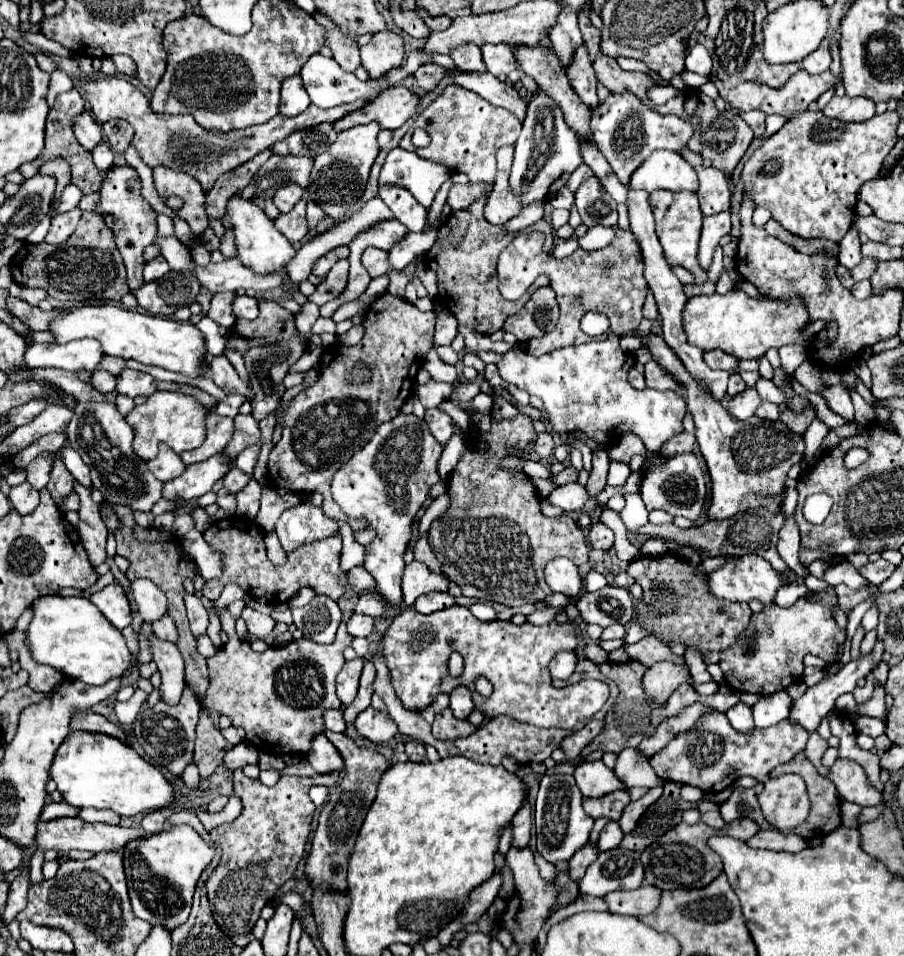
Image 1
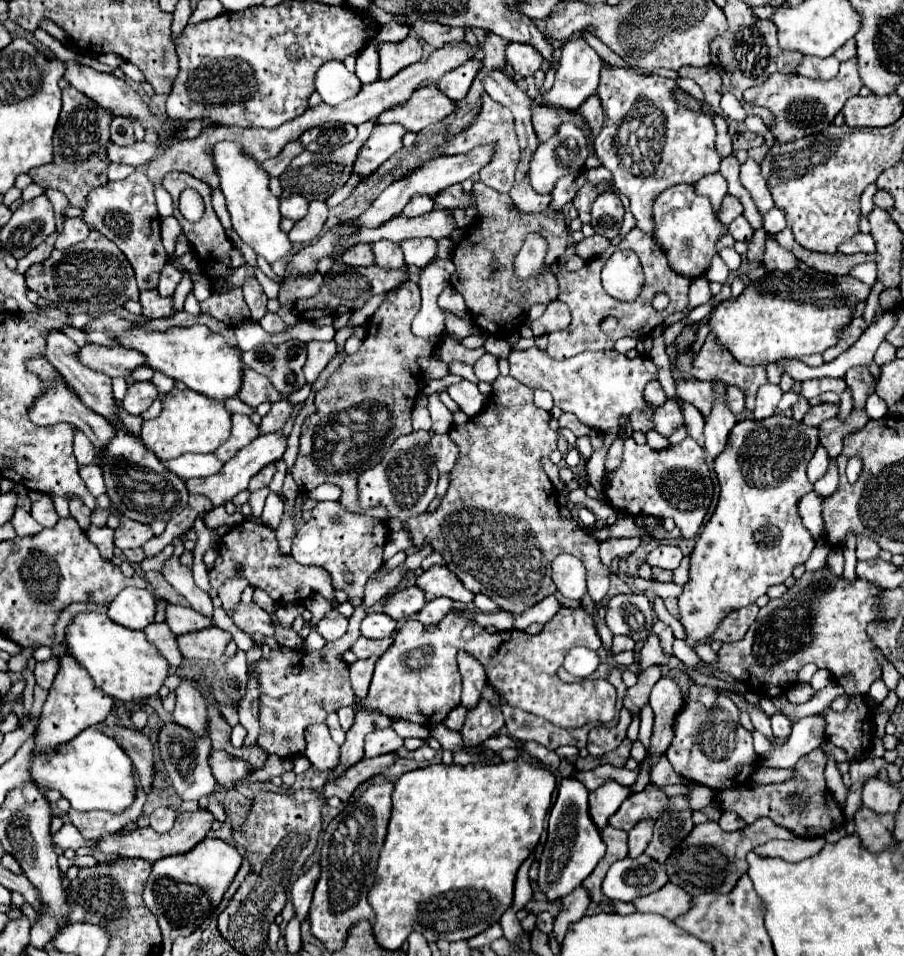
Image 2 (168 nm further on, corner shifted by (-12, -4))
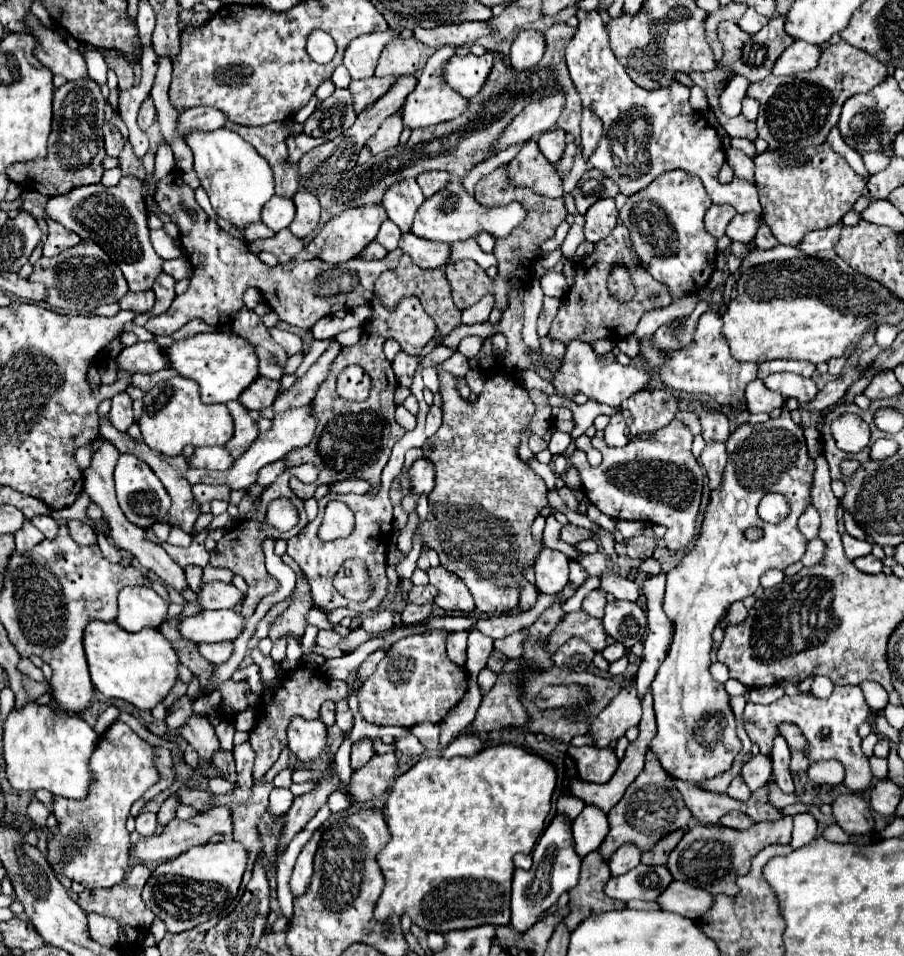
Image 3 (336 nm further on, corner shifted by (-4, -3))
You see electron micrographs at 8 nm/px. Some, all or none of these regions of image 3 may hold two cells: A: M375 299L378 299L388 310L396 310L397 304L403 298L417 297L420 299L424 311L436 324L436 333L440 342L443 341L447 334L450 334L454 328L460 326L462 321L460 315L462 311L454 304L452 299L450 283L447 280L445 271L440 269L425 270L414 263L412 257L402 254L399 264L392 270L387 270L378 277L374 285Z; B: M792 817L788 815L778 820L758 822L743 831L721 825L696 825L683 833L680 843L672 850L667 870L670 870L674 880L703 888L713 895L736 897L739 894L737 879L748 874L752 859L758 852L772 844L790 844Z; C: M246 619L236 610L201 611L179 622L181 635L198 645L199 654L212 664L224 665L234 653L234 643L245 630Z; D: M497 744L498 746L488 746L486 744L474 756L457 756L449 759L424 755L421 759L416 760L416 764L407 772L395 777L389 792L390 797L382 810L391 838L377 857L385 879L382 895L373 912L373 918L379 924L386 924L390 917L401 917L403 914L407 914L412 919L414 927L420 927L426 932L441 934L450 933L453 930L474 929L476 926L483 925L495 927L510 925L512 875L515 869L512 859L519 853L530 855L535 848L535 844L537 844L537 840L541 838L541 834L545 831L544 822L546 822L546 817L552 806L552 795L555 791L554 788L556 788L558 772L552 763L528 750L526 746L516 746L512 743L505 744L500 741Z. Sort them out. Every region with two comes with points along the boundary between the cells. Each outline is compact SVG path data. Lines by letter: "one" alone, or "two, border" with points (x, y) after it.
A: one
B: one
C: two, border (232, 642), (214, 642), (197, 643)
D: one

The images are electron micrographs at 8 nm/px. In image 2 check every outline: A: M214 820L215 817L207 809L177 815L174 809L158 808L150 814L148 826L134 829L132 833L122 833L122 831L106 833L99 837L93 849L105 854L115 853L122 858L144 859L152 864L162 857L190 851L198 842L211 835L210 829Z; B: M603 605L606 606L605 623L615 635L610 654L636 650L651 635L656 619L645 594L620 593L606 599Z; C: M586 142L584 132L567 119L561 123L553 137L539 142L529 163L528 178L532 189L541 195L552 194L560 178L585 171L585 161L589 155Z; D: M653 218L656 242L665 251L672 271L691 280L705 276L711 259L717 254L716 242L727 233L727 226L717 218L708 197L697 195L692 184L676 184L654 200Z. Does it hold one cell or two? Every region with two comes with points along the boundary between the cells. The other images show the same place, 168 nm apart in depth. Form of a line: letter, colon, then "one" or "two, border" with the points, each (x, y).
A: two, border (177, 815), (171, 828), (165, 832), (158, 832), (151, 826), (148, 826)
B: two, border (615, 636), (617, 634), (630, 636), (638, 644)
C: one
D: one

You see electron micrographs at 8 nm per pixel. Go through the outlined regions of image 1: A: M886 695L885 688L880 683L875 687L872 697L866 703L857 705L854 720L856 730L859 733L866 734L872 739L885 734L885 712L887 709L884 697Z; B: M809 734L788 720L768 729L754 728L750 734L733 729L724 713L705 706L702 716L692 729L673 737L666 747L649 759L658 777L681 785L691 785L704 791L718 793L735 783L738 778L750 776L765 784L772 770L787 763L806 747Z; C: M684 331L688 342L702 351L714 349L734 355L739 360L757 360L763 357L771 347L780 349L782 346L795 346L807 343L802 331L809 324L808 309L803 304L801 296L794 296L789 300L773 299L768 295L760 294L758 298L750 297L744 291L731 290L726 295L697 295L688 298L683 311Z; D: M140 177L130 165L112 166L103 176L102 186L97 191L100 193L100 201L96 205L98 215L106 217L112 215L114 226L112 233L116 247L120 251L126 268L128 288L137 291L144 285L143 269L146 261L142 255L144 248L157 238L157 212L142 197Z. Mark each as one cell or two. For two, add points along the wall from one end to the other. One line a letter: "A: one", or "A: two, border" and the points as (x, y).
A: two, border (854, 717), (866, 715), (880, 718), (884, 721)
B: one
C: one
D: one

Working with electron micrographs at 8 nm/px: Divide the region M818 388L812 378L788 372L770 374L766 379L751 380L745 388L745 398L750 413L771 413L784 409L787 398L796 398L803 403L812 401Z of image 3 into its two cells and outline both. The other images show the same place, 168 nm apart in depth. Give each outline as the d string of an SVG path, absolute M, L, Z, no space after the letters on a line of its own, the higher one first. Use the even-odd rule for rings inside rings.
M788 372L770 374L770 376L763 380L763 384L772 392L796 398L796 400L803 403L812 401L819 391L812 378Z
M757 377L751 380L745 388L745 398L750 413L771 413L776 409L784 409L787 402L787 396L772 392L764 386L763 381Z

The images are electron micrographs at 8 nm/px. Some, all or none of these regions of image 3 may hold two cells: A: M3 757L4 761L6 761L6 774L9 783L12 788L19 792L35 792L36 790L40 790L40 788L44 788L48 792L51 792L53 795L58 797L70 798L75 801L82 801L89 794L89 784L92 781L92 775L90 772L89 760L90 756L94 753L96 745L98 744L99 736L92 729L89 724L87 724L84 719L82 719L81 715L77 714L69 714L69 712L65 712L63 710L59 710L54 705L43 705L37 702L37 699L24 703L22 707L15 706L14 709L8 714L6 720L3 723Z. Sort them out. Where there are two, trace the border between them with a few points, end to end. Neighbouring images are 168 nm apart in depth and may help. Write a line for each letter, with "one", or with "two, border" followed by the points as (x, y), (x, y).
A: one

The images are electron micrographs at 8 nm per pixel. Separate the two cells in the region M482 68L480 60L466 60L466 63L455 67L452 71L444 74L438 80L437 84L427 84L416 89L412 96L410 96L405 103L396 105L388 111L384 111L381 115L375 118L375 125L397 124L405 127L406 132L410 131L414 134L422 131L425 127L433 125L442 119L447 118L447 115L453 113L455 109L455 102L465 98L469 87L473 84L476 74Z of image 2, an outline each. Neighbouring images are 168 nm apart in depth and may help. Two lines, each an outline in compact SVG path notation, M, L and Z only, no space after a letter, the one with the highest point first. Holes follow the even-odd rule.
M466 60L466 63L455 67L438 80L437 86L448 99L458 101L465 98L469 87L473 84L476 74L482 68L480 60Z
M437 84L416 89L405 103L384 111L375 118L375 125L397 124L414 134L453 113L455 101L448 99Z

